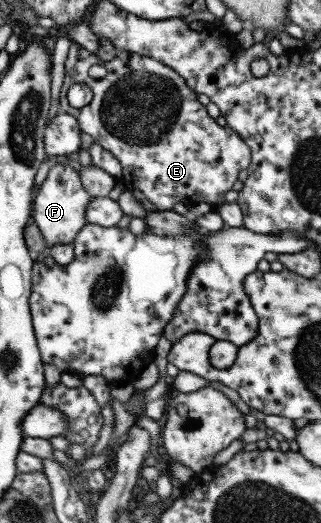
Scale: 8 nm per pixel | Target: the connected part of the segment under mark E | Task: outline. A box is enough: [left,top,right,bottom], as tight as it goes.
[60,43,251,211]

